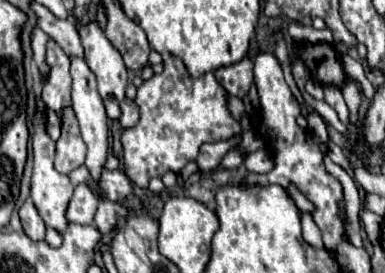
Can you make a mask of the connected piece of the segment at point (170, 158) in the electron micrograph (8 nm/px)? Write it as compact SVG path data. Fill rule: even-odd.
M178 57L166 59L162 73L138 87L134 101L140 107L140 121L122 131L120 141L124 147L124 173L128 179L138 187L148 189L152 177L162 177L166 171L180 173L186 163L196 161L198 149L204 143L226 141L238 135L240 123L232 119L226 99L228 93L216 83L212 71L194 79ZM170 105L178 105L178 113L172 113L172 109L168 109Z

